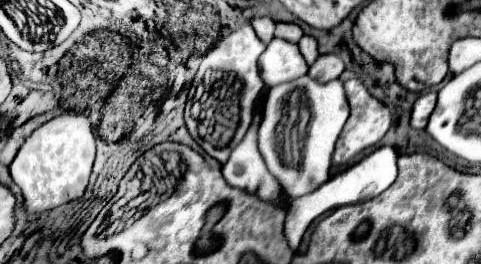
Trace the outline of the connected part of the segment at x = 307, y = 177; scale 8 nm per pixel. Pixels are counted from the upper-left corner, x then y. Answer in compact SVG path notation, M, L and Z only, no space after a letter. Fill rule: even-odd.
M304 75L290 83L282 83L282 85L268 89L268 93L264 97L264 119L262 119L260 133L258 133L258 145L260 145L262 157L268 165L268 171L278 179L278 183L282 185L282 193L286 197L306 195L306 193L318 189L324 181L328 181L334 145L336 145L336 139L338 139L346 119L348 119L348 101L344 95L342 81L338 81L338 79L330 81L330 83L318 83L318 81L312 81L308 75ZM302 109L306 109L310 113L310 119L306 125L302 159L296 167L292 167L292 165L284 165L280 159L280 153L276 151L276 127L284 115L294 115L294 113L298 115L298 113L302 113Z

